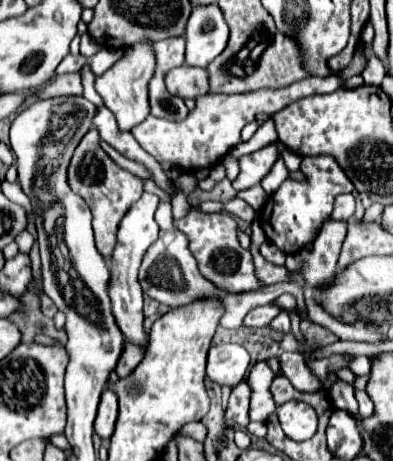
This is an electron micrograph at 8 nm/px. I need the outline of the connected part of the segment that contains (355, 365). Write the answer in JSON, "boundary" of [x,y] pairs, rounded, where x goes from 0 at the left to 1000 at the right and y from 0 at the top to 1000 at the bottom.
{"boundary":[[[903,770],[903,774],[888,783],[888,800],[893,800],[903,813],[939,813],[944,785],[934,772]]]}

